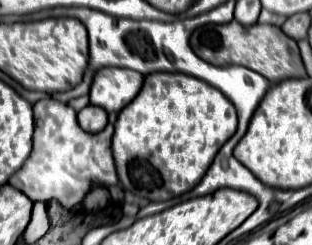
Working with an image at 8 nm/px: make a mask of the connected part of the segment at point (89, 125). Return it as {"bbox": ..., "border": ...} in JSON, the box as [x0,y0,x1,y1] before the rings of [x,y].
{"bbox":[77,104,107,132],"border":[[[89,104],[77,114],[77,120],[85,132],[101,132],[107,124],[107,112],[99,106]]]}

